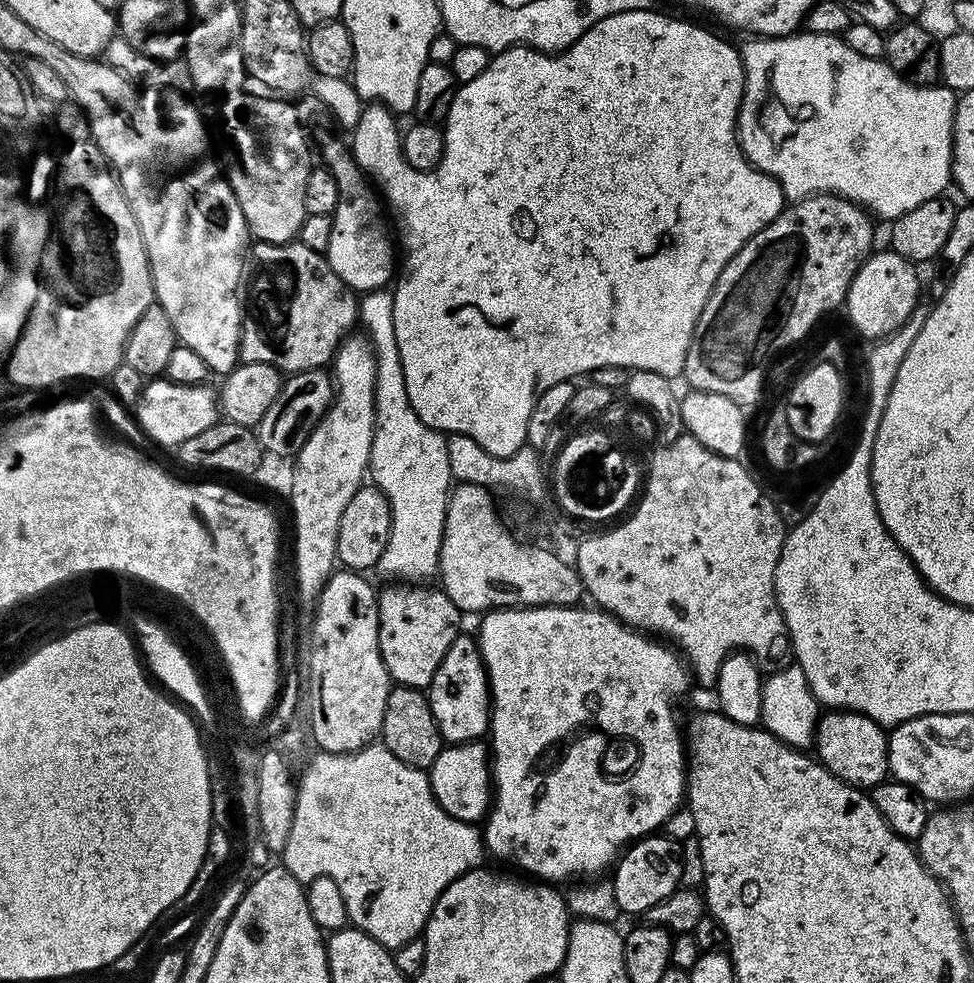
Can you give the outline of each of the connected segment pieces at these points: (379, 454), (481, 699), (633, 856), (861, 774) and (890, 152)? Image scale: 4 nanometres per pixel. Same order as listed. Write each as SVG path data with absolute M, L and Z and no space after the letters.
M381 290L366 292L358 300L358 320L366 333L366 339L372 345L372 353L376 359L376 385L374 386L374 406L376 407L376 429L370 446L370 458L367 471L371 483L386 494L392 511L390 522L390 538L386 542L386 550L382 550L379 571L392 576L396 582L428 582L437 575L440 567L440 547L444 537L444 523L448 513L448 498L454 479L447 458L447 442L445 433L437 428L426 426L418 414L414 414L414 406L410 406L410 394L406 394L406 378L402 374L402 358L398 354L398 338L394 338L394 298L392 292Z
M464 634L457 635L456 641L446 650L446 658L442 658L442 666L434 670L434 678L428 683L426 695L430 702L430 710L434 714L434 722L440 731L441 741L448 744L467 744L470 740L480 740L490 728L490 693L488 690L488 671L480 657L477 641Z
M649 834L637 839L635 843L619 857L611 873L613 876L610 877L610 883L621 913L647 914L655 904L662 902L671 892L681 887L680 875L683 870L681 845L667 834Z
M828 710L816 721L815 755L842 782L861 790L877 788L889 779L888 732L860 712Z
M797 30L791 36L762 36L745 41L740 48L740 56L744 60L744 97L740 103L738 121L740 149L755 168L779 182L780 189L789 201L805 200L808 196L817 194L835 194L859 204L873 217L881 216L885 222L891 222L906 214L906 210L914 210L914 206L922 206L922 202L930 202L930 198L945 195L944 187L949 187L952 178L952 123L958 99L957 93L952 89L921 86L903 80L883 59L862 58L862 54L850 50L850 46L846 46L840 36Z

